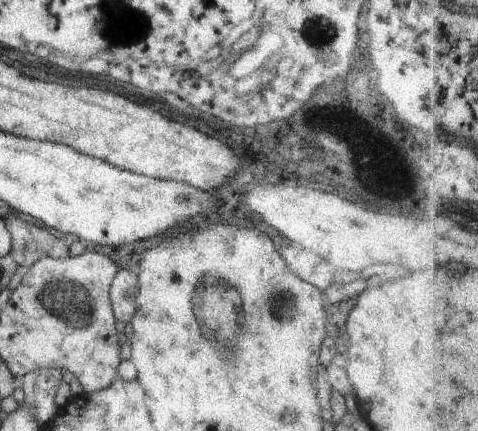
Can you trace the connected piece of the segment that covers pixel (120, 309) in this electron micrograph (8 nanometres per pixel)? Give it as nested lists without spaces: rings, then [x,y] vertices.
[[[134,270],[120,271],[114,276],[109,289],[109,300],[114,317],[122,323],[131,323],[137,310],[137,275]]]

